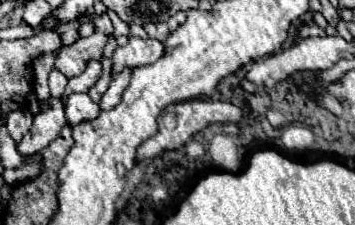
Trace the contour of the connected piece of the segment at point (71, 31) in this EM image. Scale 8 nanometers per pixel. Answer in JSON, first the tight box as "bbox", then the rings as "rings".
{"bbox":[57,21,79,45],"rings":[[[71,21],[69,25],[67,25],[67,23],[65,23],[65,25],[59,25],[57,31],[63,35],[63,45],[69,45],[69,43],[73,43],[75,39],[79,39],[79,37],[77,37],[77,23],[75,23],[75,21]]]}

